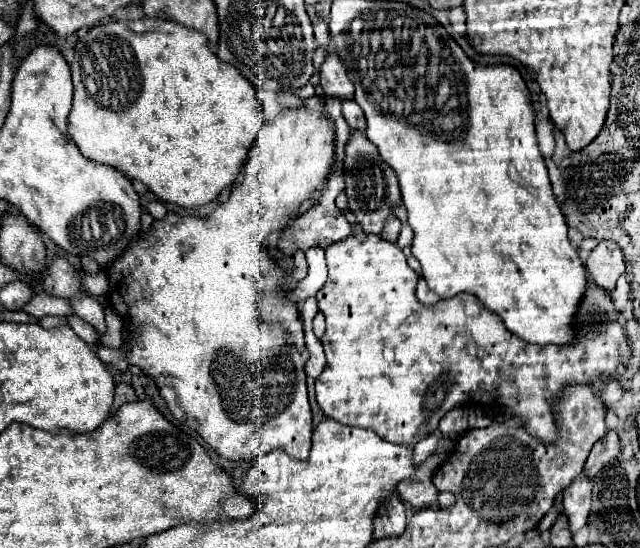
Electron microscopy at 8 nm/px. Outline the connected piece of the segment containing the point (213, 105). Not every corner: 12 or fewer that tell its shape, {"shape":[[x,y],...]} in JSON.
{"shape":[[108,21],[74,47],[68,133],[206,205],[264,123],[206,35]]}

